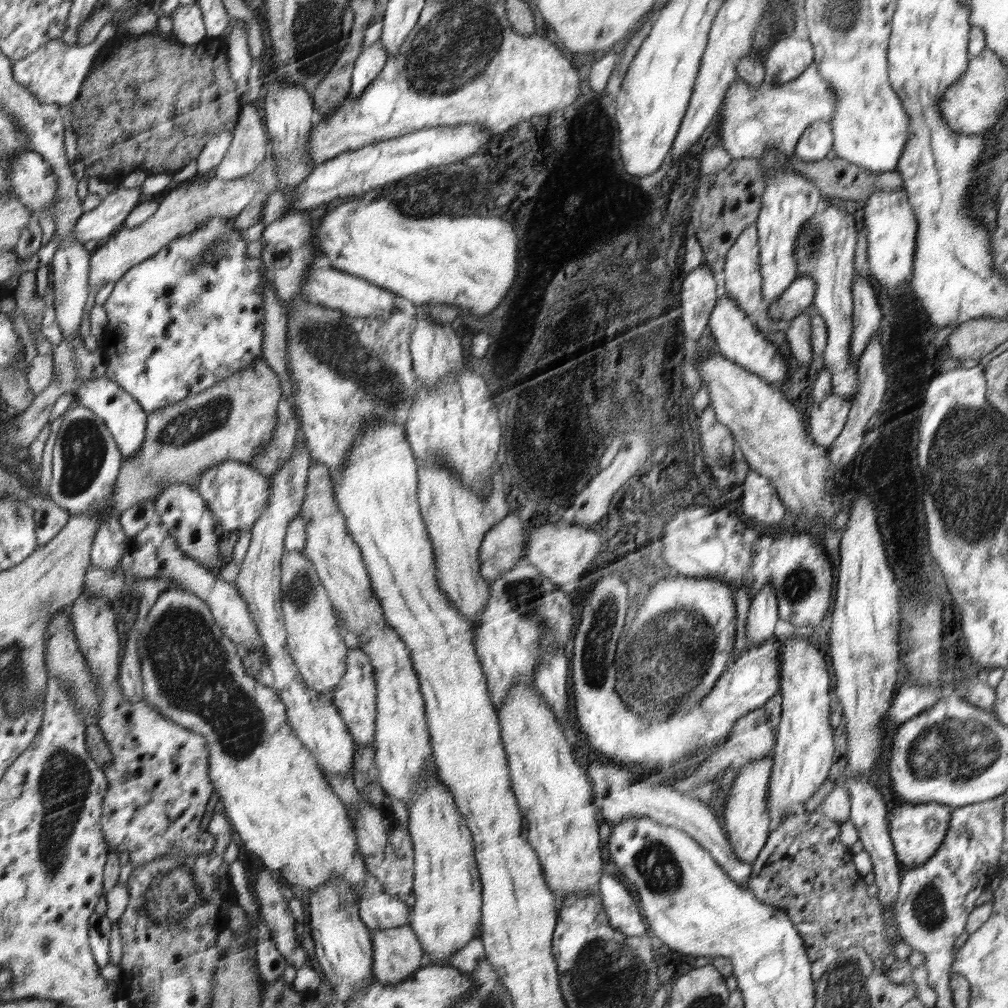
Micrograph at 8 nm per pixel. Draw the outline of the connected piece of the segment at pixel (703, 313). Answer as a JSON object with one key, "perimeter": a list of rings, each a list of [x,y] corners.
{"perimeter":[[[705,263],[686,273],[682,283],[682,324],[689,344],[708,331],[710,314],[718,298],[720,281]]]}

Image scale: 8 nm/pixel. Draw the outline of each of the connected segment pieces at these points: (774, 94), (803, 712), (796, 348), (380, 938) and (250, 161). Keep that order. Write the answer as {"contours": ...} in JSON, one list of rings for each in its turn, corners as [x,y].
{"contours":[[[[814,62],[798,78],[780,86],[754,88],[736,78],[728,86],[719,106],[722,119],[718,146],[733,159],[758,159],[771,146],[784,154],[794,153],[797,141],[811,122],[820,119],[827,123],[831,121],[836,101],[833,90],[818,74]]],[[[795,636],[792,639],[788,639],[784,642],[781,642],[781,650],[779,650],[779,657],[781,658],[781,670],[780,670],[780,678],[781,685],[779,693],[781,694],[781,719],[779,720],[779,727],[777,728],[777,734],[775,738],[775,745],[773,746],[774,753],[774,766],[772,766],[772,772],[770,776],[770,786],[768,794],[768,811],[770,814],[772,812],[784,813],[782,818],[785,818],[786,811],[790,809],[791,806],[803,805],[809,807],[812,795],[818,791],[822,783],[828,777],[828,772],[832,766],[832,758],[834,756],[834,740],[832,739],[832,727],[830,726],[830,697],[828,697],[828,693],[830,692],[830,676],[828,675],[826,664],[824,662],[824,656],[818,648],[814,648],[814,646],[810,646],[810,644],[806,644],[801,636]]],[[[805,312],[800,314],[792,320],[785,332],[792,356],[794,356],[798,365],[803,367],[809,367],[812,363],[811,322],[813,315],[807,315]]],[[[409,924],[376,928],[373,941],[376,981],[386,986],[400,984],[422,967],[424,948]]],[[[247,102],[239,124],[233,130],[228,152],[212,172],[216,178],[249,178],[259,168],[270,149],[262,118],[253,103]]]]}

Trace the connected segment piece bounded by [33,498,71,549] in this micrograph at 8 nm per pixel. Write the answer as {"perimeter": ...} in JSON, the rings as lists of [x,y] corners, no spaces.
{"perimeter":[[[51,498],[44,499],[42,505],[35,510],[35,533],[37,549],[40,545],[47,543],[55,534],[68,522],[69,513],[66,509],[60,508]]]}

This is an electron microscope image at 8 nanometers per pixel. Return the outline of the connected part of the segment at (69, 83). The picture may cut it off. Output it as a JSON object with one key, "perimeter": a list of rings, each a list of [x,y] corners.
{"perimeter":[[[109,24],[105,30],[98,33],[96,40],[90,45],[70,46],[61,38],[47,42],[36,53],[14,61],[14,78],[40,102],[67,106],[80,96],[93,62],[97,60],[97,56],[107,43],[116,37],[116,34],[116,26]]]}

